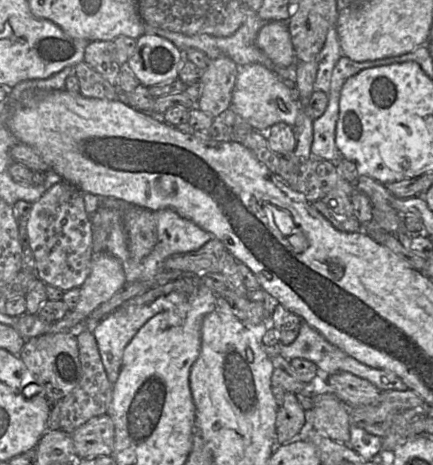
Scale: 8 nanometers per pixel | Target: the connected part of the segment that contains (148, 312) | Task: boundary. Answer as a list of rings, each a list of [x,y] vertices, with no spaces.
[[[159,297],[147,305],[122,304],[91,330],[113,385],[119,377],[126,346],[151,318],[165,309],[165,302],[165,297]]]

